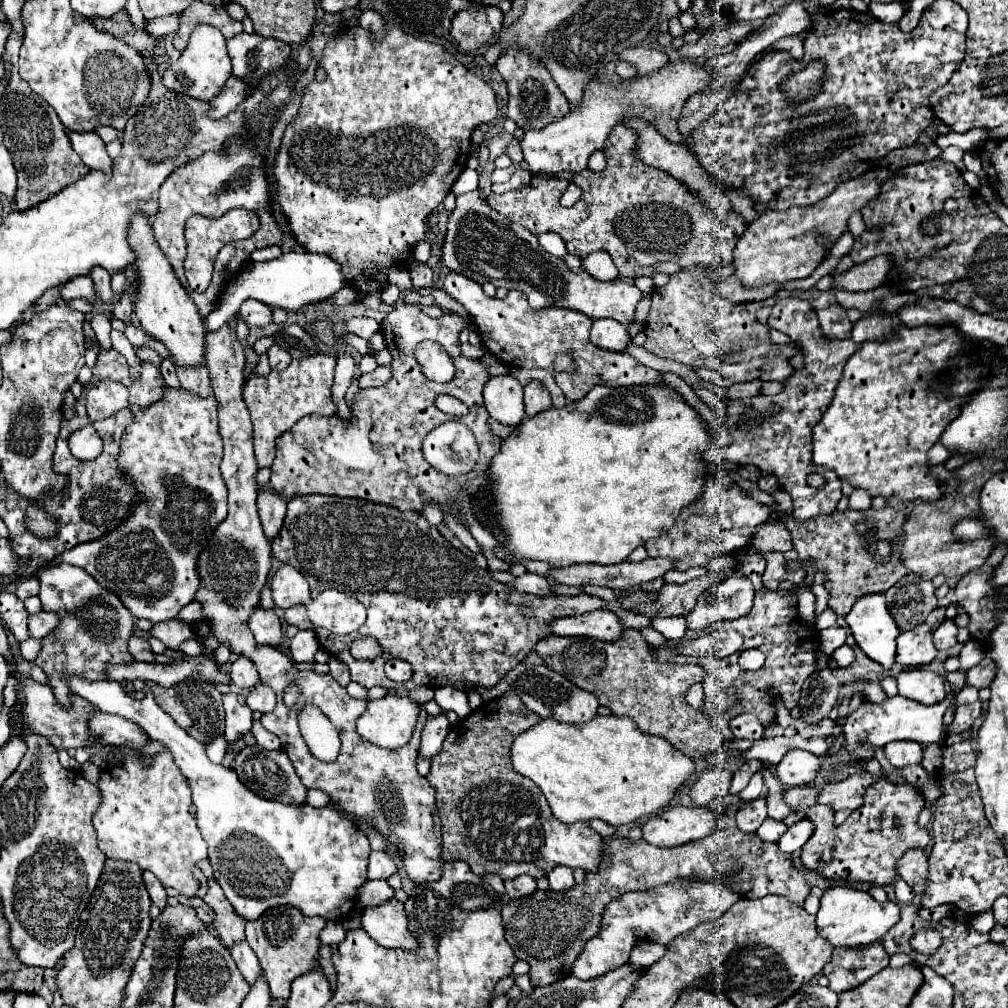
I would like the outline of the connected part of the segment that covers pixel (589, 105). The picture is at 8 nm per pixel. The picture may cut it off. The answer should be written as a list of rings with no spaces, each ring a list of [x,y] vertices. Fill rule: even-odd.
[[[692,60],[668,62],[652,74],[634,78],[632,82],[588,82],[580,108],[568,112],[562,120],[548,124],[542,130],[528,130],[520,140],[524,150],[524,160],[530,166],[530,172],[536,176],[556,176],[562,170],[580,172],[588,168],[588,158],[592,152],[602,150],[610,130],[630,118],[642,118],[652,124],[666,140],[682,142],[678,132],[678,116],[684,102],[704,88],[714,84],[714,72],[704,64],[694,64]]]

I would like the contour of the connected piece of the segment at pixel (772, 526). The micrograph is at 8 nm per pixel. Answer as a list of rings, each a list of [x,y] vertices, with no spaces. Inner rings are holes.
[[[768,520],[752,536],[752,546],[756,552],[786,552],[792,548],[790,532],[784,520]]]

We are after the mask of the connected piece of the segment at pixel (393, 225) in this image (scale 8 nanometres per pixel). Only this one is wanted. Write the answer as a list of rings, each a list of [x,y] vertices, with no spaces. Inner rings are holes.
[[[384,20],[384,36],[380,40],[372,38],[372,32],[362,26],[352,26],[342,32],[338,32],[334,38],[330,38],[324,46],[324,64],[320,60],[320,68],[324,66],[326,78],[324,80],[312,80],[302,88],[302,102],[296,118],[286,126],[280,152],[274,162],[274,178],[278,182],[278,202],[282,206],[282,212],[286,214],[292,234],[298,240],[300,246],[304,246],[310,252],[328,254],[330,258],[338,260],[340,264],[346,264],[346,276],[360,292],[374,292],[382,290],[388,284],[388,268],[400,266],[406,256],[412,252],[412,248],[424,240],[426,234],[426,218],[428,214],[444,202],[446,194],[450,192],[454,180],[460,176],[460,172],[466,168],[466,162],[470,158],[472,148],[472,132],[480,124],[486,124],[496,118],[496,98],[490,84],[486,84],[482,78],[466,70],[446,48],[440,44],[432,44],[426,40],[420,40],[408,32],[404,32],[398,24]]]

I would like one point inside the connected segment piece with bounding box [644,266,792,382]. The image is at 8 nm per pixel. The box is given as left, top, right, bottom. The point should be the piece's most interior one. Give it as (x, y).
(688, 322)

